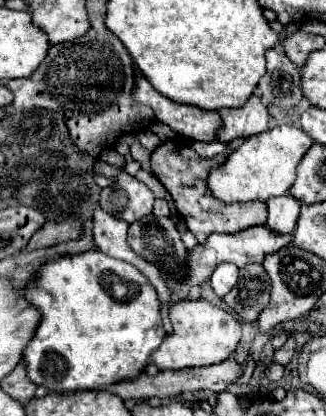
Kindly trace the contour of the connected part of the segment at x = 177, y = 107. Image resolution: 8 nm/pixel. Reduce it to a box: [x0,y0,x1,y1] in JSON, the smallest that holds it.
[133,71,221,141]

